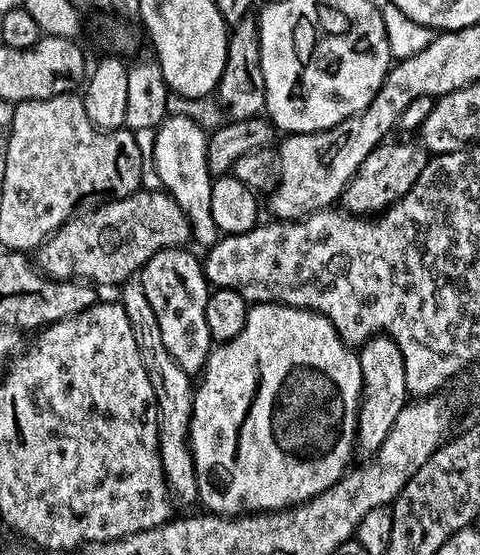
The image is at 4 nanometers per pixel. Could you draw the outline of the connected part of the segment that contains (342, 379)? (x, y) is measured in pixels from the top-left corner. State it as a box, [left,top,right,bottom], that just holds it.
[190,302,363,516]

